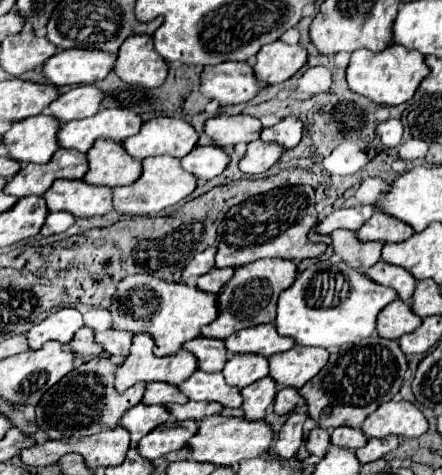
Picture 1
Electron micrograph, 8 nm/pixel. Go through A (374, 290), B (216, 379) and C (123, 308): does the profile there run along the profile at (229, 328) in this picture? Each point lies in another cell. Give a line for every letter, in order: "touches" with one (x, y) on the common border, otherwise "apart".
A: touches (280, 292)
B: apart
C: touches (212, 320)

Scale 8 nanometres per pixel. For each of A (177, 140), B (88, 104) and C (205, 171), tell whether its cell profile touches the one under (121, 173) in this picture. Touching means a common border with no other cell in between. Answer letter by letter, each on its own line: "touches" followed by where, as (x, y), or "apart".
A: touches (128, 152)
B: apart
C: apart

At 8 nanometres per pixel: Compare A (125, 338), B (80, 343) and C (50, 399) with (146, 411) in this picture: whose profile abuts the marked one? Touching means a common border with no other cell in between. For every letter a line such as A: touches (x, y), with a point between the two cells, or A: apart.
A: apart
B: apart
C: touches (126, 410)

